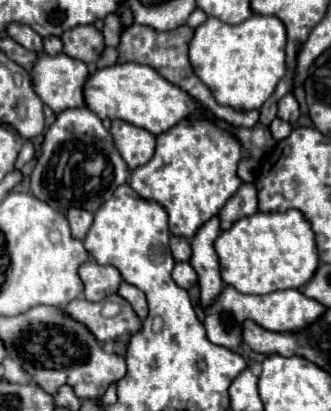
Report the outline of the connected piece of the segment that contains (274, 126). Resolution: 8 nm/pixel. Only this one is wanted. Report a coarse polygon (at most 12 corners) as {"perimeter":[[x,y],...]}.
{"perimeter":[[276,117],[270,123],[272,137],[282,141],[292,133],[292,125]]}

